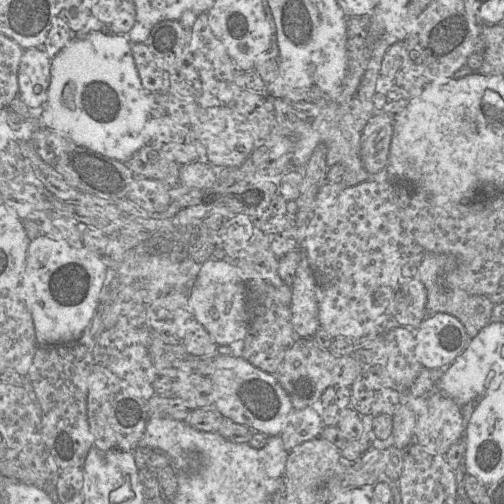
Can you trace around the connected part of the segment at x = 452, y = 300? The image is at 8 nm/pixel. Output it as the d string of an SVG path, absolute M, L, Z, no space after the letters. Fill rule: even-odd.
M426 252L422 263L419 265L418 279L424 284L427 291L427 315L448 313L458 318L472 340L491 321L495 304L490 296L470 294L456 287L445 284L445 275L459 267L459 259L451 254Z

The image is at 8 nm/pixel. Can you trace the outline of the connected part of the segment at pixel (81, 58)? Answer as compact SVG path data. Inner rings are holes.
M104 25L102 26L101 30L91 32L82 39L71 40L69 44L52 59L47 101L44 107L38 112L38 120L36 122L45 128L57 130L61 133L64 133L72 141L80 146L86 147L108 158L125 163L136 151L138 151L143 145L147 143L146 124L149 119L148 94L149 92L143 87L140 80L138 70L132 55L132 43L129 41L127 35L112 34L111 26ZM68 82L72 82L74 84L73 108L67 108L63 105L62 94L64 87Z

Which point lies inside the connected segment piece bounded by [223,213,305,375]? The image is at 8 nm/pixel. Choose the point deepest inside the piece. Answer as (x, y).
(271, 332)

